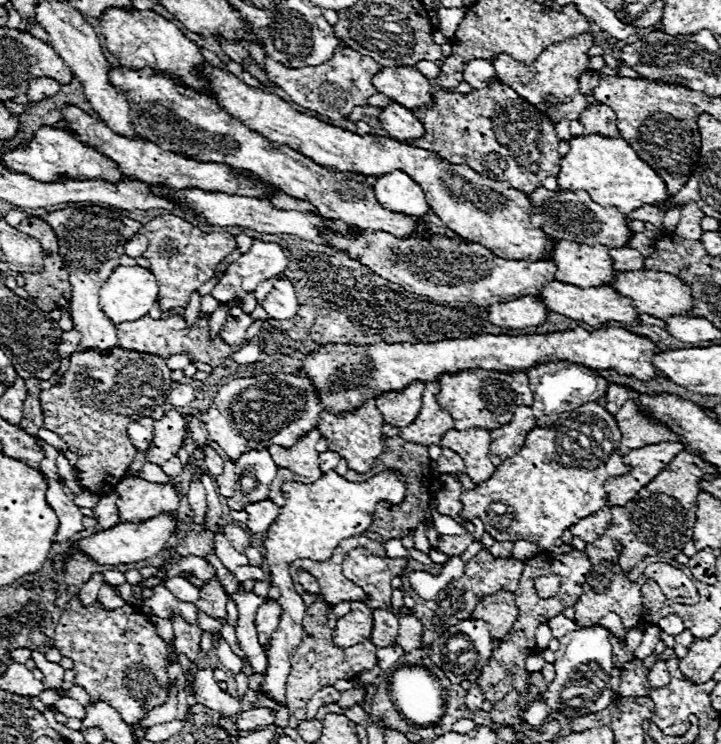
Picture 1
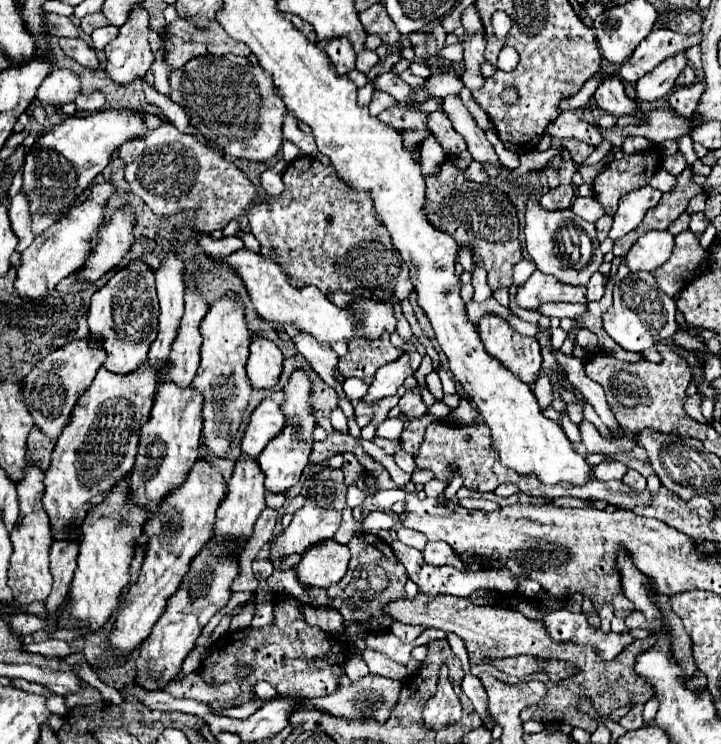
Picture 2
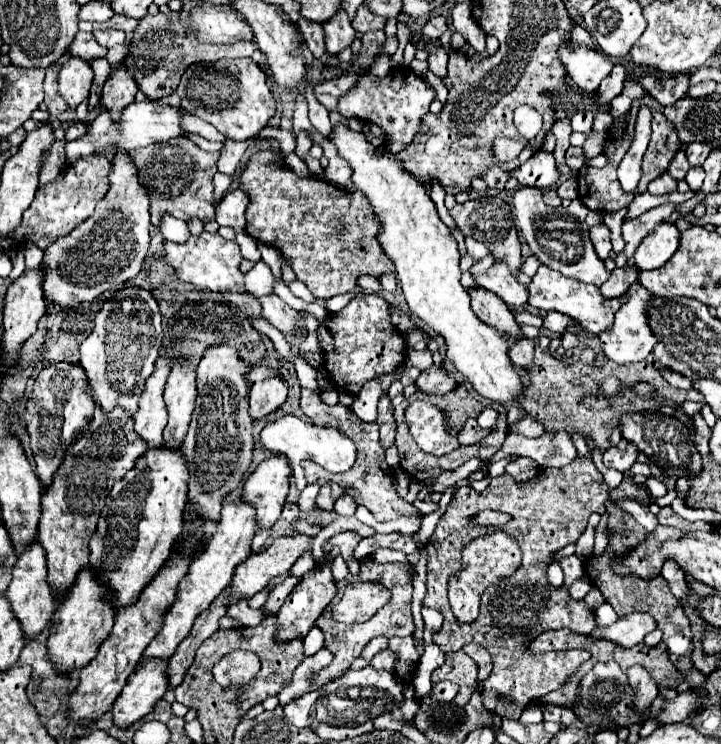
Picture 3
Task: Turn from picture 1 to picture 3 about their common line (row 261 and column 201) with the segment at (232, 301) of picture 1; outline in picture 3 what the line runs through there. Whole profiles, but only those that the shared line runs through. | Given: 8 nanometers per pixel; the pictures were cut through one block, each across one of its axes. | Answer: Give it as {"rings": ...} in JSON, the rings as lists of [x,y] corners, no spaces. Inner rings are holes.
{"rings":[[[204,232],[200,238],[190,236],[190,240],[186,244],[174,244],[174,242],[166,242],[166,258],[168,264],[176,270],[178,278],[184,282],[190,282],[194,286],[212,290],[212,292],[246,292],[244,288],[244,272],[240,270],[240,262],[242,262],[242,254],[240,254],[240,246],[236,242],[226,242],[220,234],[208,234]]]}

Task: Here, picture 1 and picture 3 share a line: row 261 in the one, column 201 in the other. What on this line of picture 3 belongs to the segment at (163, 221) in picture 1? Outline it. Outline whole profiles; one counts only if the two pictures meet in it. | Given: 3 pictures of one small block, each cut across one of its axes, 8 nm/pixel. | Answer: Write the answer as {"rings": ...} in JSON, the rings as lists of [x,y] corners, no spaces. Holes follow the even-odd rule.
{"rings":[[[172,138],[168,142],[156,142],[142,150],[130,150],[130,158],[138,170],[140,186],[148,188],[150,196],[150,216],[152,224],[160,226],[162,216],[170,214],[184,222],[192,218],[200,218],[204,224],[216,218],[214,214],[214,198],[212,198],[212,178],[218,172],[216,160],[218,152],[210,154],[196,146],[190,138]]]}

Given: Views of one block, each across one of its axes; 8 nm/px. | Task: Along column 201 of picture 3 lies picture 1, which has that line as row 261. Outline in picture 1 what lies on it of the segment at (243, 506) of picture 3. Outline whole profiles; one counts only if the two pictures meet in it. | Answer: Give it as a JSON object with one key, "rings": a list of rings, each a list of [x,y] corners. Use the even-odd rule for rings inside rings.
{"rings":[[[560,240],[556,244],[552,262],[558,266],[558,282],[574,284],[580,288],[606,286],[616,276],[608,248],[602,244],[588,246]]]}

